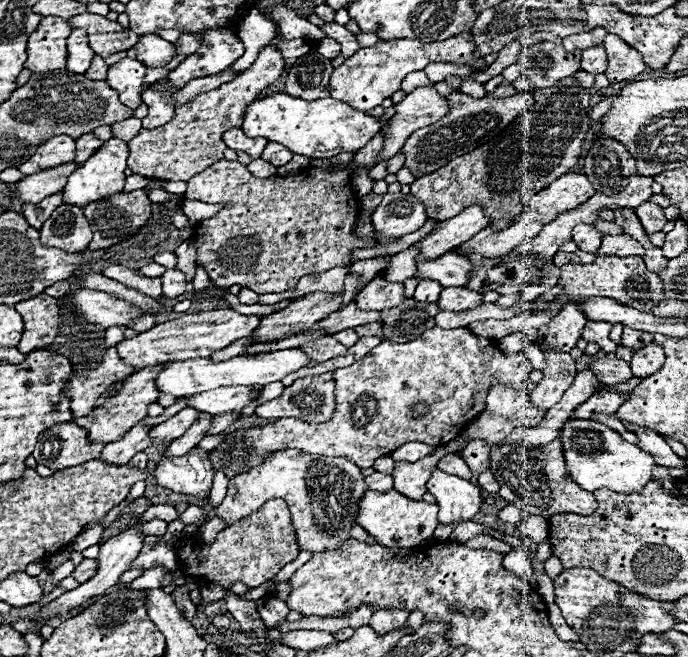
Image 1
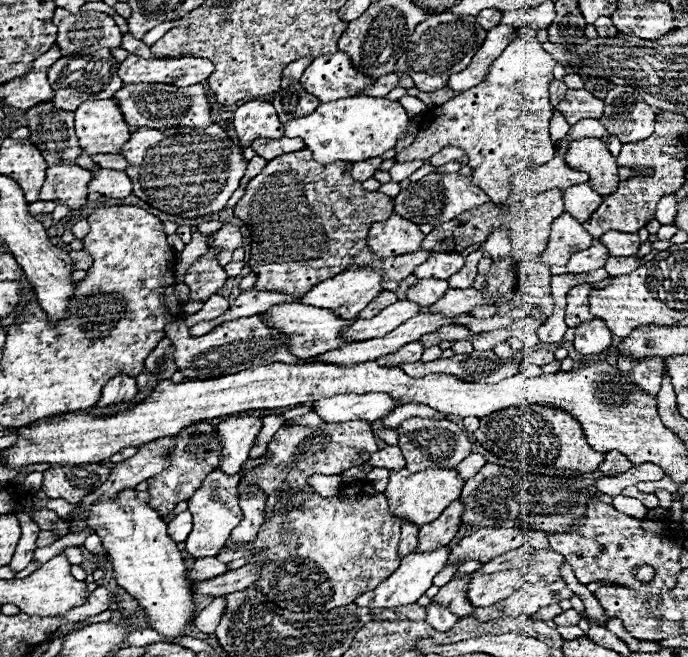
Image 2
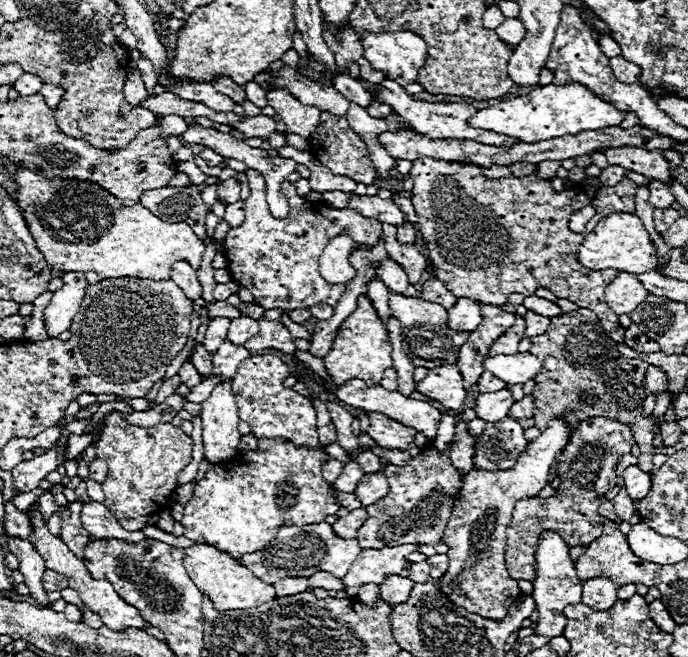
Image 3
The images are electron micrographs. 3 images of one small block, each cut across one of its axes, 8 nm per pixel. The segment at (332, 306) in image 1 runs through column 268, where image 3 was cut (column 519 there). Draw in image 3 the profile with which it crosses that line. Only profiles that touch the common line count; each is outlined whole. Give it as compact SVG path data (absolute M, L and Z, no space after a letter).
M516 314L514 326L510 326L502 334L502 338L498 338L490 346L490 354L514 354L514 352L518 352L518 344L522 338L524 338L524 318L520 314Z

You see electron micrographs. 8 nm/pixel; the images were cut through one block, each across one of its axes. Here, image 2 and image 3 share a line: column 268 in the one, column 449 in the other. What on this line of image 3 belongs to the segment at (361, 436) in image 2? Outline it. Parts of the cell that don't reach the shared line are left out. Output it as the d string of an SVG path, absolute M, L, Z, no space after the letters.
M454 440L448 444L444 452L438 452L434 442L424 446L418 456L414 456L406 466L388 464L384 468L386 480L390 486L390 494L382 498L382 502L374 502L366 512L370 518L378 518L382 524L362 524L358 528L356 540L362 548L382 548L394 544L440 544L450 512L452 512L452 496L462 488L462 476L450 462L450 450Z

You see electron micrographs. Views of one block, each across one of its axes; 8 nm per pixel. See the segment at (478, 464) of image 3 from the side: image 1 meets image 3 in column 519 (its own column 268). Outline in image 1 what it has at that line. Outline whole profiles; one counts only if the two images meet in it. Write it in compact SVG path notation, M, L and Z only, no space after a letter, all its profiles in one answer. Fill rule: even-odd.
M434 326L434 328L426 330L426 332L422 332L418 338L414 338L414 340L410 340L410 342L404 342L404 344L384 340L384 342L380 342L378 346L374 346L372 352L366 354L360 362L354 362L354 364L348 366L348 368L336 370L336 372L334 372L334 382L336 382L336 410L334 410L334 414L332 414L332 418L330 418L328 422L322 422L322 424L308 424L308 422L302 422L302 420L298 420L298 418L278 418L278 420L274 420L274 422L270 422L270 424L240 426L240 428L236 428L236 430L228 432L226 438L222 440L222 444L216 446L216 448L208 454L208 458L210 458L210 462L212 462L212 468L218 470L218 472L224 472L224 474L228 476L228 480L236 478L236 474L242 474L242 472L248 472L248 470L260 466L266 456L274 454L276 450L286 450L286 448L296 448L296 450L300 450L300 452L304 452L304 454L344 456L344 458L352 460L358 468L364 470L364 468L370 468L376 458L380 458L380 456L390 456L398 446L402 446L402 444L406 444L406 442L426 442L426 444L430 444L430 446L444 446L444 444L448 444L450 440L454 440L454 438L464 430L464 426L466 426L466 422L468 422L470 418L474 418L480 410L484 410L484 400L486 400L486 394L488 394L490 386L504 382L504 384L512 384L512 386L518 388L518 390L528 390L528 392L532 392L532 390L534 390L534 384L532 384L530 378L528 378L530 370L532 370L532 366L530 366L530 362L528 362L528 358L526 358L524 352L520 352L520 354L504 354L504 352L496 346L496 342L492 342L492 340L488 340L488 338L474 336L468 328L444 330L444 328L440 328L440 326ZM418 402L424 402L424 404L428 406L428 412L426 412L424 416L420 416L420 418L414 418L414 416L412 416L412 406L418 404Z

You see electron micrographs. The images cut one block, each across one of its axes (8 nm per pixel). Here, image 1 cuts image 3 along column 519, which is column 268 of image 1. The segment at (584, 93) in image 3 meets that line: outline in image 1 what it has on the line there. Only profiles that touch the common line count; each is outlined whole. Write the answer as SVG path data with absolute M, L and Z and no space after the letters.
M272 94L262 100L254 100L244 116L242 130L252 138L266 138L270 142L284 144L292 154L308 158L330 158L340 152L356 152L368 140L380 132L382 124L378 118L368 116L342 100L322 98L322 100L300 100L288 94Z

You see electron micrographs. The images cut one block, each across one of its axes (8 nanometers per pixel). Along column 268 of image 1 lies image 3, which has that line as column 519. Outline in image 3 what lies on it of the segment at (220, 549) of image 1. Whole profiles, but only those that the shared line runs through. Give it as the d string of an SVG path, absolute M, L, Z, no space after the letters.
M586 418L582 420L570 434L568 446L564 446L562 454L558 454L556 458L556 474L562 478L562 484L558 488L558 494L554 498L524 498L518 500L512 512L512 520L506 528L508 534L508 546L506 546L506 570L510 572L510 576L514 580L534 580L536 572L534 572L534 554L536 554L536 546L538 546L538 538L542 534L542 530L558 530L558 534L562 534L562 538L566 538L566 542L570 542L570 548L574 546L582 546L582 544L590 544L594 538L598 538L598 534L602 532L602 516L598 514L598 506L604 502L604 494L616 486L616 470L614 466L618 464L618 458L624 454L630 454L632 446L634 446L634 436L630 426L612 420L612 418Z

